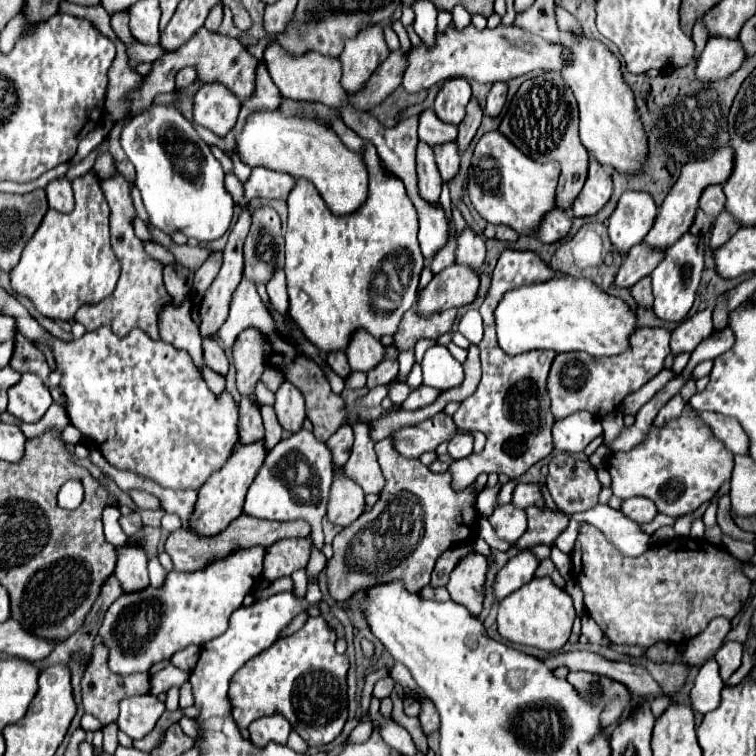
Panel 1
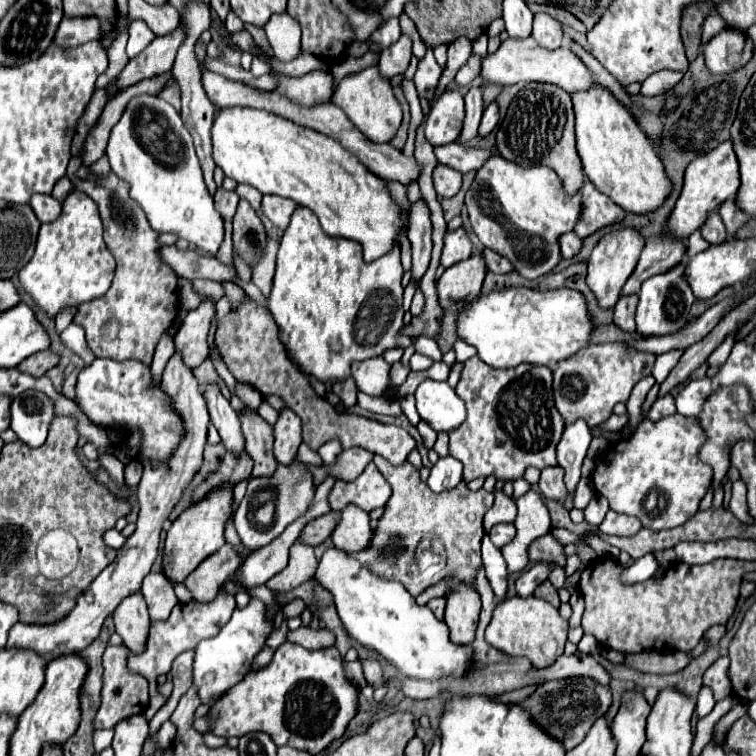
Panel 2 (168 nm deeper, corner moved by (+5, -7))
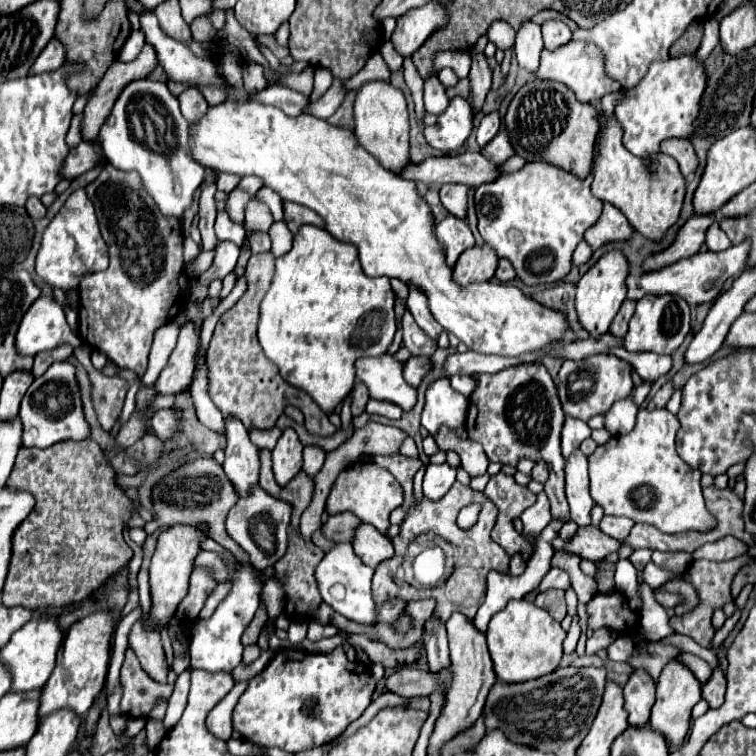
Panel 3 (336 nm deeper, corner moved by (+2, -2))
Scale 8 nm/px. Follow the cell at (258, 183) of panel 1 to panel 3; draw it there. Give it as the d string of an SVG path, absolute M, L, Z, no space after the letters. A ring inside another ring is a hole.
M284 201L284 221L292 233L296 233L304 223L324 227L324 221L322 217L318 217L318 213L306 209L304 205L294 205L292 201Z

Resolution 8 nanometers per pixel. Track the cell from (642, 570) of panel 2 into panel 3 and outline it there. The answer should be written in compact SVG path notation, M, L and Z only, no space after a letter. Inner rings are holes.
M644 581L640 585L640 597L644 601L642 627L646 631L646 637L654 639L654 641L660 641L666 635L670 635L672 629L668 627L668 613L666 613L666 609L660 603L656 603L652 587L648 583L644 583Z

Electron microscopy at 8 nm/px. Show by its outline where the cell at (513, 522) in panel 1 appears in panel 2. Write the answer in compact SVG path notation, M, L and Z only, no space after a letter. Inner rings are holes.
M500 523L495 525L489 532L491 542L501 548L511 542L516 535L516 528L513 523Z

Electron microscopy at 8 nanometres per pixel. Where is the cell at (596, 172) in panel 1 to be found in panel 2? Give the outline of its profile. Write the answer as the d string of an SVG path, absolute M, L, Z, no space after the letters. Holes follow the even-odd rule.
M585 180L583 186L583 204L583 218L579 218L579 226L575 226L575 234L579 234L579 238L587 238L599 228L611 226L625 218L625 210L615 206L615 202L611 202L605 194L599 194L589 180Z

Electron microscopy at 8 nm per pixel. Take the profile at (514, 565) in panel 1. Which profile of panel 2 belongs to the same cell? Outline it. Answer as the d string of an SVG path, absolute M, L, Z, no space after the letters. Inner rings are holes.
M533 564L531 568L527 568L515 582L515 588L517 588L517 594L527 598L535 592L535 588L539 584L543 584L545 580L549 580L549 574L551 574L551 568L549 566L543 566L543 564Z

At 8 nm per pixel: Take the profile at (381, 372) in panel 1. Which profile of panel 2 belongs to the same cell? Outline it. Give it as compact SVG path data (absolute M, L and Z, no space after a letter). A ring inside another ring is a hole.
M401 362L393 364L393 366L391 366L391 382L393 382L395 386L401 386L401 384L405 382L405 378L407 378L409 372L411 372L411 368L409 368L409 366L403 366Z

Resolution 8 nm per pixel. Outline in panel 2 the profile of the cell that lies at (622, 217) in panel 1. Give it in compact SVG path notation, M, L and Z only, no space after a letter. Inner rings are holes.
M623 228L623 230L615 230L607 236L601 238L601 242L595 246L589 262L587 262L587 286L593 292L593 296L597 298L599 306L609 310L617 304L617 300L621 298L621 288L627 282L627 278L631 276L631 272L637 266L639 254L645 246L645 240L639 238L639 234L635 234L633 228Z

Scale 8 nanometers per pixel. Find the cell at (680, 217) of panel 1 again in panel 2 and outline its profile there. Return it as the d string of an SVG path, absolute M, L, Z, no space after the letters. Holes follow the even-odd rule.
M725 140L715 150L695 158L695 162L691 162L691 166L687 168L685 186L671 218L667 220L667 230L671 230L671 234L679 234L679 238L689 238L689 234L693 234L705 224L709 212L715 212L727 198L733 198L737 194L739 186L739 160L735 156L733 142Z

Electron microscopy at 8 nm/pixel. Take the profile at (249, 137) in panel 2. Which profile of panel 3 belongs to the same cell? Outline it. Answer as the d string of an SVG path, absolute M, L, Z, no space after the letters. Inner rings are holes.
M224 101L208 109L208 113L190 127L190 153L192 157L214 171L256 175L266 187L274 189L284 201L300 203L316 211L324 221L326 229L340 241L354 243L358 247L362 269L368 277L400 277L406 285L416 285L428 295L428 305L436 321L454 333L468 349L484 355L506 353L506 357L518 357L524 353L536 353L544 347L556 345L560 337L568 331L568 317L564 311L550 309L530 297L526 297L518 287L510 283L474 283L460 287L452 281L452 269L444 263L442 245L436 241L434 223L430 207L424 197L416 191L414 181L396 177L396 173L384 169L354 137L350 129L334 127L324 119L314 115L288 117L280 109L262 105L256 101Z

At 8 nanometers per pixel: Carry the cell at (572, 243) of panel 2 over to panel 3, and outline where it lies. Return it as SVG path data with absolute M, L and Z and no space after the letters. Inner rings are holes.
M580 241L578 247L576 247L576 251L574 251L574 265L586 263L590 259L590 255L592 255L592 247L586 241Z

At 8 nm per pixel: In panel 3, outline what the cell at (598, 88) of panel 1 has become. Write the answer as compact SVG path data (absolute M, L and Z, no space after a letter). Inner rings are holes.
M596 105L596 111L600 131L596 135L596 149L594 149L592 193L600 201L616 205L630 219L630 225L642 235L650 239L662 237L664 231L676 223L684 201L686 183L678 169L678 163L672 157L658 153L658 165L654 165L656 171L650 173L646 161L642 161L642 157L634 157L622 145L622 125L618 125L612 115L604 115L600 105Z

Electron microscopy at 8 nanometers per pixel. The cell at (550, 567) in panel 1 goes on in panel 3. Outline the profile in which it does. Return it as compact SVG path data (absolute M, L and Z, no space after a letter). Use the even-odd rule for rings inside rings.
M550 589L550 591L542 591L536 595L536 601L534 601L538 607L544 607L550 611L550 615L556 619L556 621L562 621L566 617L566 601L564 601L564 591L556 591L556 589Z

